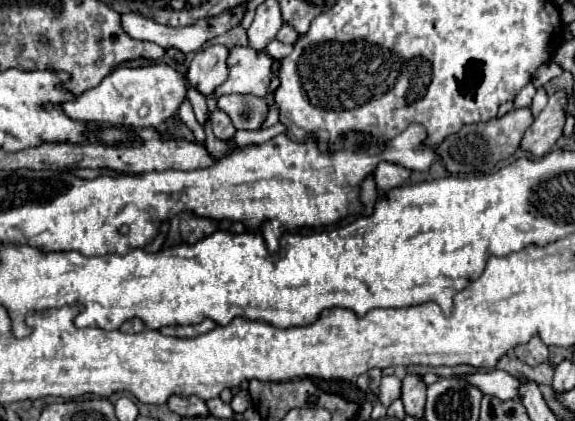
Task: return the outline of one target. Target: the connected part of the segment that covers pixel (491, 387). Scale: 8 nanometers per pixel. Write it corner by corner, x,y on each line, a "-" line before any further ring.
491,370
491,372
477,372
477,374
465,374
461,376
463,380
467,380
471,386
479,388
485,396
493,396
499,400
513,400
513,402
521,402
519,398
519,386
521,380
511,376
509,372
503,370

